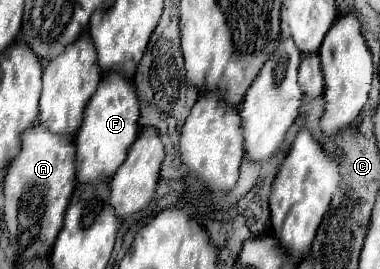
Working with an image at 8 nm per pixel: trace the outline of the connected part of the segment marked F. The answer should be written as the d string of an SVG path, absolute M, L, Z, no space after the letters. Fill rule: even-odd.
M116 72L104 76L102 84L98 84L98 92L86 106L86 120L76 136L76 178L80 184L92 184L114 176L138 138L138 116L140 110L134 84Z

